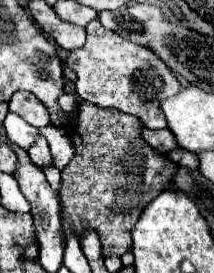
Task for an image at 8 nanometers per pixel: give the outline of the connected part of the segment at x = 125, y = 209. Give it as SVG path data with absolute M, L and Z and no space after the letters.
M82 101L76 115L76 125L68 125L68 137L74 145L74 157L66 169L62 169L62 183L60 183L60 201L62 201L62 235L66 241L64 225L72 229L76 237L82 237L84 231L94 229L102 243L102 255L124 255L132 247L130 231L134 223L138 221L144 207L158 197L172 181L174 171L178 165L174 165L166 155L160 155L156 149L146 145L142 139L142 121L138 121L134 115L122 113L118 109L104 109L94 103Z

